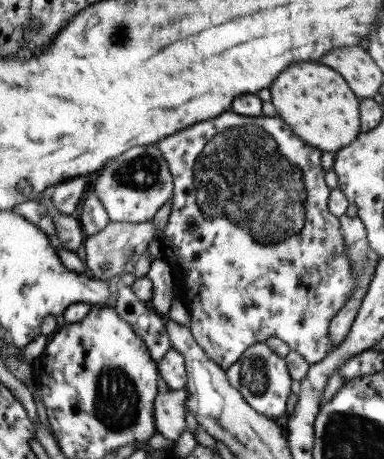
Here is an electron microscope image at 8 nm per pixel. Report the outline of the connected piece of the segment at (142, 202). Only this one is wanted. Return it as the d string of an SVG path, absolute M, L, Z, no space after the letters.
M157 144L129 148L121 156L109 161L100 172L93 190L105 207L110 222L152 221L157 210L172 197L172 175Z

